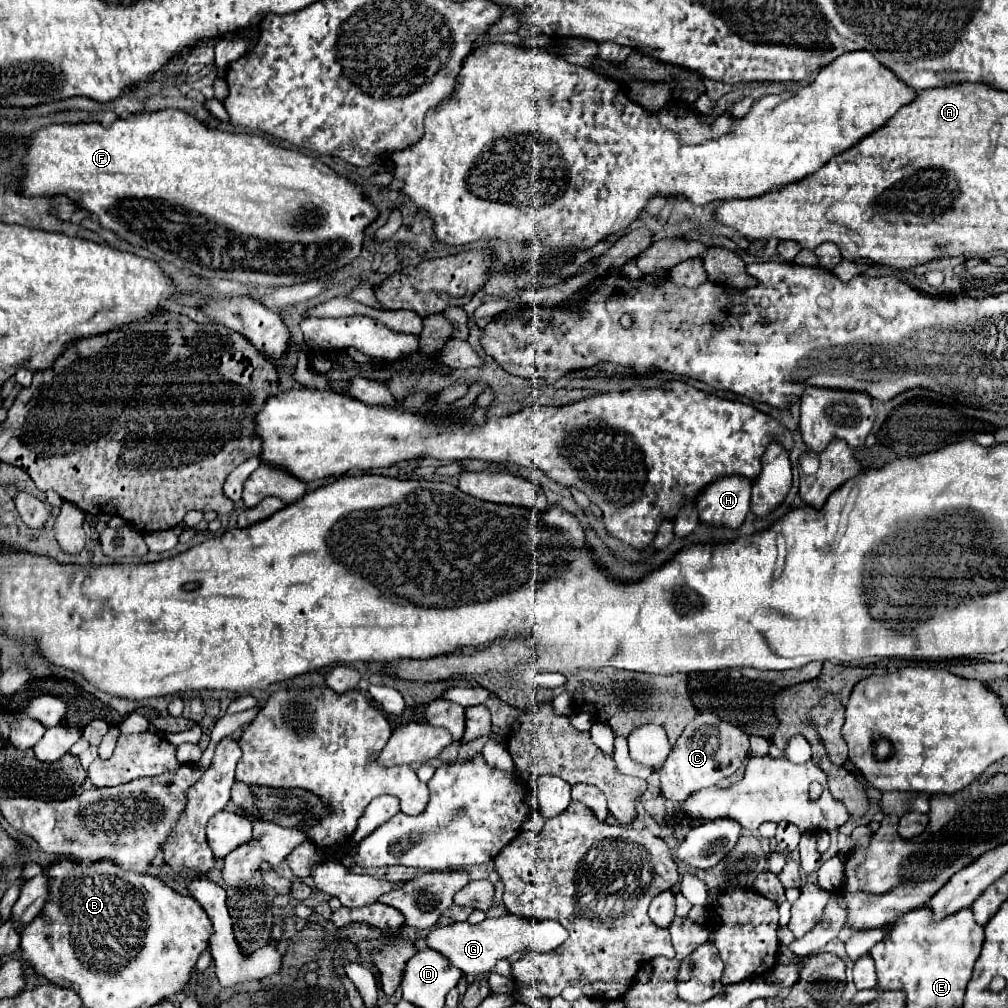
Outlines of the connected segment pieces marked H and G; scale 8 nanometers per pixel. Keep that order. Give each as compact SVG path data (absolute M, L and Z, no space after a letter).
M721 476L699 494L699 518L707 524L737 528L749 512L751 480L743 476Z
M505 914L501 918L485 918L479 924L457 922L449 926L437 926L425 936L425 942L427 948L449 958L449 962L459 970L463 970L465 974L479 976L493 972L499 958L509 958L511 954L523 948L529 948L533 952L551 952L559 948L567 940L567 936L569 936L567 930L555 920L529 920Z

